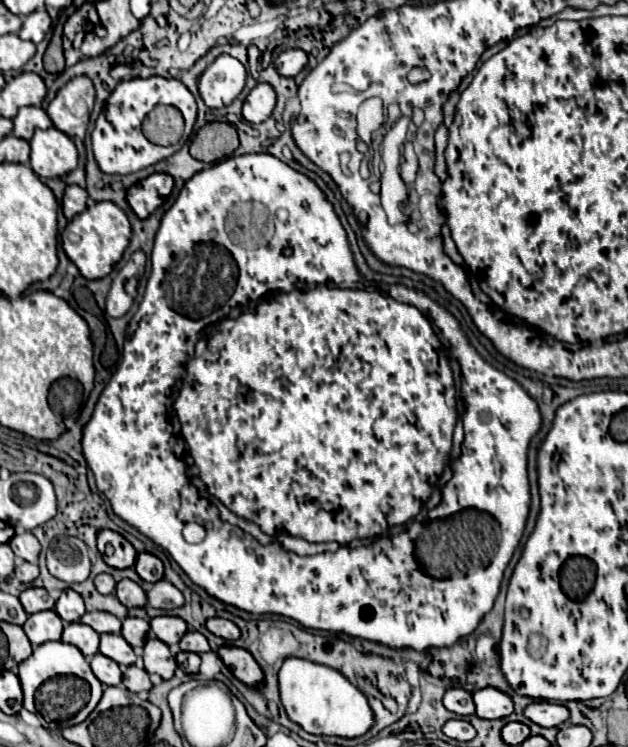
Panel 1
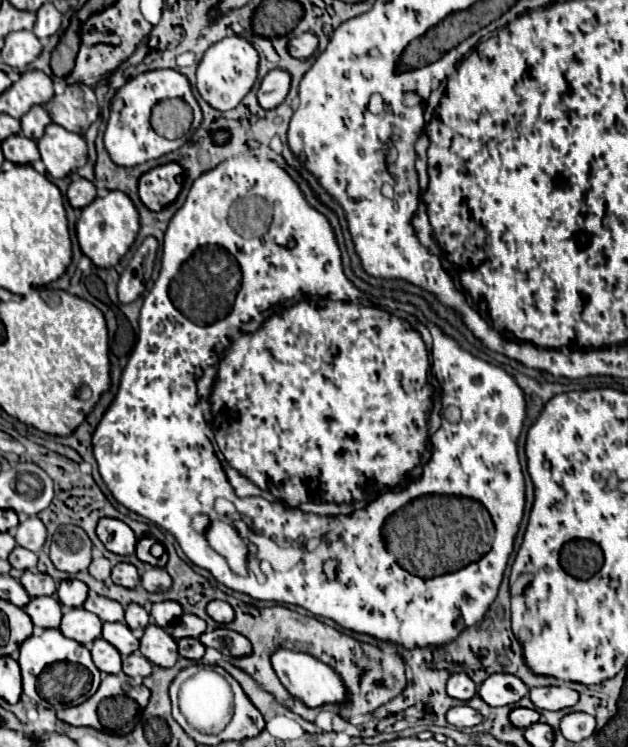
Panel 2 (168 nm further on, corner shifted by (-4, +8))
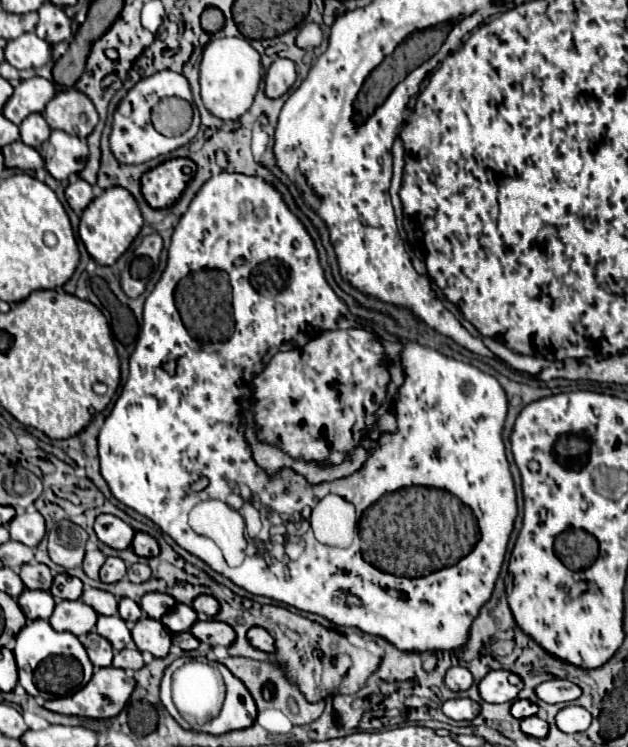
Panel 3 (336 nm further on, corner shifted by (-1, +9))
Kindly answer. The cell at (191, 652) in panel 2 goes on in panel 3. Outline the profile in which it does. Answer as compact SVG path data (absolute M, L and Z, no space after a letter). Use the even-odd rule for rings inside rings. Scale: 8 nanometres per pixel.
M179 632L179 634L173 634L173 644L185 652L191 652L199 646L199 640L191 632Z

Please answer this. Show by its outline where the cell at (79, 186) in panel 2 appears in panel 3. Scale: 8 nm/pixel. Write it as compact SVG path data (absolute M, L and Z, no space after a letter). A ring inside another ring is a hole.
M81 178L73 180L73 182L67 186L67 190L65 190L65 198L67 198L69 206L71 206L77 214L81 214L81 212L91 204L91 200L93 200L91 184L87 184L87 182L81 180Z

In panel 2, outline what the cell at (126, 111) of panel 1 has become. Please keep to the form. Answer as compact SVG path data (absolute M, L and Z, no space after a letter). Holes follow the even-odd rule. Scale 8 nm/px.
M154 69L154 71L140 73L132 79L128 79L116 91L116 95L112 97L112 103L110 103L110 119L106 123L106 133L104 133L106 151L116 165L122 165L122 167L140 165L140 163L146 163L150 159L158 159L158 157L162 157L170 151L176 151L180 145L184 145L188 141L188 137L168 141L164 137L158 137L152 131L150 121L148 121L150 119L150 109L152 109L154 103L162 101L164 97L182 97L194 109L194 113L200 115L200 107L198 107L194 95L192 95L188 79L174 69Z

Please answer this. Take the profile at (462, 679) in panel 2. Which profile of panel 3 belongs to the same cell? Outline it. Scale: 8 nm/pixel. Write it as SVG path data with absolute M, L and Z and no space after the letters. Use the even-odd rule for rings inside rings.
M453 666L453 668L449 668L447 674L445 674L445 684L447 684L447 688L451 688L453 692L463 692L463 690L467 690L467 688L473 684L473 676L471 676L471 672L469 672L467 668L463 668L463 666Z

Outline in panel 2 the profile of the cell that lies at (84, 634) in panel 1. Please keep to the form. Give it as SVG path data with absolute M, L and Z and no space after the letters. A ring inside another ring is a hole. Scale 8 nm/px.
M84 607L64 609L60 631L66 637L90 647L92 641L102 635L102 621L94 613L88 613Z

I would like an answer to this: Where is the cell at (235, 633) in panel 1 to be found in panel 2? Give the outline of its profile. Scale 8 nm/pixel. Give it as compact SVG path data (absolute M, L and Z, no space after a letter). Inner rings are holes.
M210 601L208 607L206 607L206 613L220 625L234 621L234 609L224 601Z

